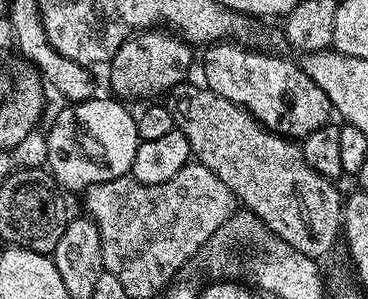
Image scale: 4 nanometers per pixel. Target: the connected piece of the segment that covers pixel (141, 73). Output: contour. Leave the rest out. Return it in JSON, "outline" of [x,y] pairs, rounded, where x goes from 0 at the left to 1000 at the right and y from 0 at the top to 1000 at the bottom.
{"outline":[[[391,100],[353,120],[296,204],[302,294],[315,308],[304,311],[323,328],[359,321],[367,334],[391,331],[389,338],[440,324],[462,308],[470,288],[500,278],[516,258],[508,251],[519,241],[519,174],[522,151],[495,127],[481,127],[478,110],[465,100]]]}

